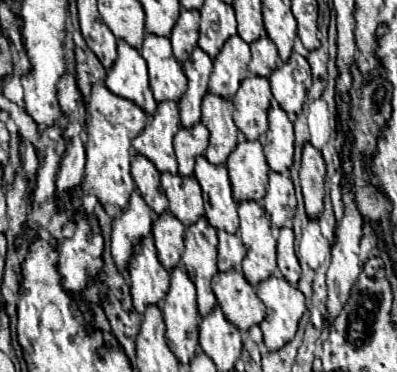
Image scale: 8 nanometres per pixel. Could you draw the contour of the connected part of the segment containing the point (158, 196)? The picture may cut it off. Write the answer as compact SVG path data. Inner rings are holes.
M136 154L132 160L132 178L134 178L136 188L138 188L140 196L144 198L144 202L156 214L164 214L168 210L168 204L166 204L166 196L160 186L160 172L154 168L154 164L150 160L146 160L144 156Z

